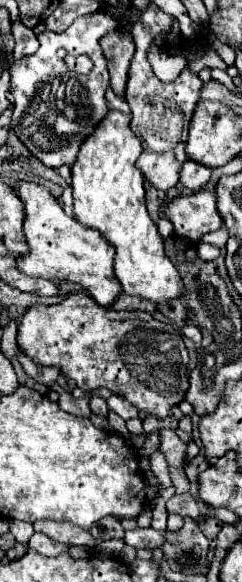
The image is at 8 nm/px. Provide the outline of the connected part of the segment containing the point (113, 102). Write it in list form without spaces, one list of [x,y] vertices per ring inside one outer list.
[[[112,87],[106,89],[106,99],[108,99],[108,107],[110,107],[110,109],[118,109],[118,111],[130,115],[130,107],[128,107],[128,103],[126,103],[124,99],[120,99],[120,97],[112,91]]]

